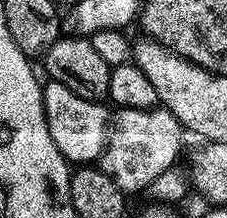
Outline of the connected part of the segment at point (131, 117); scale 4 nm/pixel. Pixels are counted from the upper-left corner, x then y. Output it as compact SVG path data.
M116 109L113 114L113 129L108 133L107 144L97 159L99 169L115 180L124 195L150 191L153 180L161 172L172 169L183 150L183 125L168 110L125 110Z

